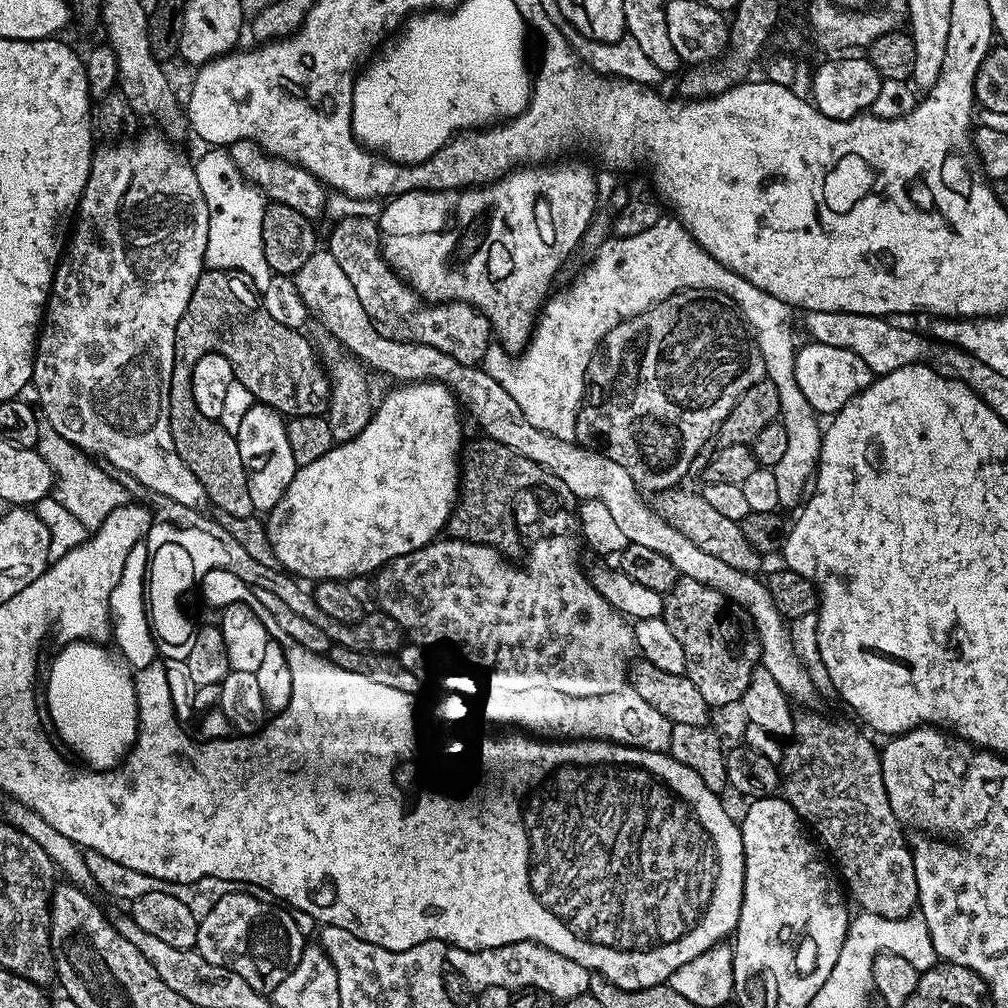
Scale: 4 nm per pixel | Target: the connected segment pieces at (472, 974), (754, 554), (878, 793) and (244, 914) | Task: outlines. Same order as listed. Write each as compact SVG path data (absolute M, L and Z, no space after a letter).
M507 944L490 948L487 952L466 952L452 950L446 961L449 969L456 968L460 976L468 984L527 986L537 988L543 992L550 992L553 1001L563 1002L574 998L577 994L584 994L591 989L593 973L587 968L578 966L578 962L567 960L562 954L552 952L541 944Z
M683 488L668 489L661 493L655 501L657 515L664 517L668 524L673 525L676 530L686 535L686 538L693 542L694 546L714 555L734 570L741 570L743 573L759 575L763 570L764 557L760 552L754 550L749 542L743 537L739 521L723 517L718 510L711 506L710 502L701 493L688 492Z
M816 710L795 713L794 730L785 743L789 744L784 748L784 757L778 760L782 795L815 833L826 852L828 847L827 855L834 861L851 899L853 896L861 904L859 907L870 914L902 920L917 907L914 862L909 841L904 841L905 829L894 810L890 810L877 745L872 745L873 737L867 731L859 732L852 724L831 724L822 713L812 711Z
M234 890L226 894L206 918L199 920L195 951L200 952L206 962L214 962L214 966L226 966L234 970L234 974L242 974L254 990L270 994L278 982L285 980L294 966L298 966L306 939L296 925L297 917L287 907L251 894L256 895L248 890Z

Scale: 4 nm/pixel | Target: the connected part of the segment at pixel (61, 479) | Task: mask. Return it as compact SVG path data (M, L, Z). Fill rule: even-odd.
M41 419L38 434L40 441L36 444L35 451L50 466L55 498L62 502L62 506L66 506L66 510L70 510L70 514L74 514L74 518L78 518L78 522L82 522L82 526L95 530L102 526L102 522L106 522L106 517L111 512L118 510L118 506L129 503L130 497L122 482L118 482L115 475L107 467L97 463L91 455L81 452L76 445L62 438L62 434L58 434L48 420Z

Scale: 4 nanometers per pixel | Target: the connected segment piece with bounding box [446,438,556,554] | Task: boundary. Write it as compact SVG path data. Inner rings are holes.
M487 438L479 439L469 448L467 445L463 449L460 460L460 491L446 532L451 539L474 542L512 554L519 546L522 536L512 513L514 498L519 492L537 488L549 488L556 492L556 478L554 474L542 470L538 462L530 462L530 458L522 458L522 454L510 450L510 446L502 446L502 442Z

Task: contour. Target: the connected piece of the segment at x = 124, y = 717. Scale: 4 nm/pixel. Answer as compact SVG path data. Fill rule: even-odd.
M69 641L54 658L46 684L46 714L56 730L55 735L78 756L91 771L109 772L119 767L136 742L139 732L136 685L129 667L117 656L112 656L101 643Z

